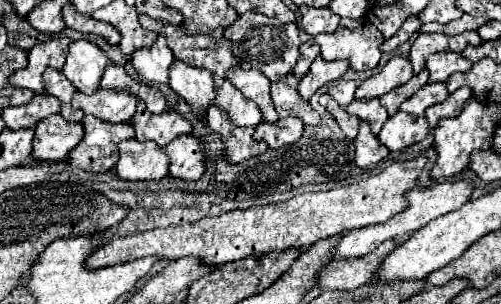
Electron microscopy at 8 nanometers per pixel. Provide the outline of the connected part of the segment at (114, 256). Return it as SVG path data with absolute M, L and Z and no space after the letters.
M416 157L410 161L396 161L386 167L380 175L364 179L354 185L339 189L302 193L282 203L250 207L244 211L230 211L220 217L204 217L196 223L170 225L164 229L152 229L134 233L128 237L116 237L112 243L102 245L86 261L88 269L100 269L116 263L128 263L148 255L160 255L164 259L180 259L186 255L200 257L208 265L224 265L228 261L244 259L256 253L270 253L274 249L308 247L318 239L348 233L374 223L384 223L408 207L406 191L416 185L428 157Z

